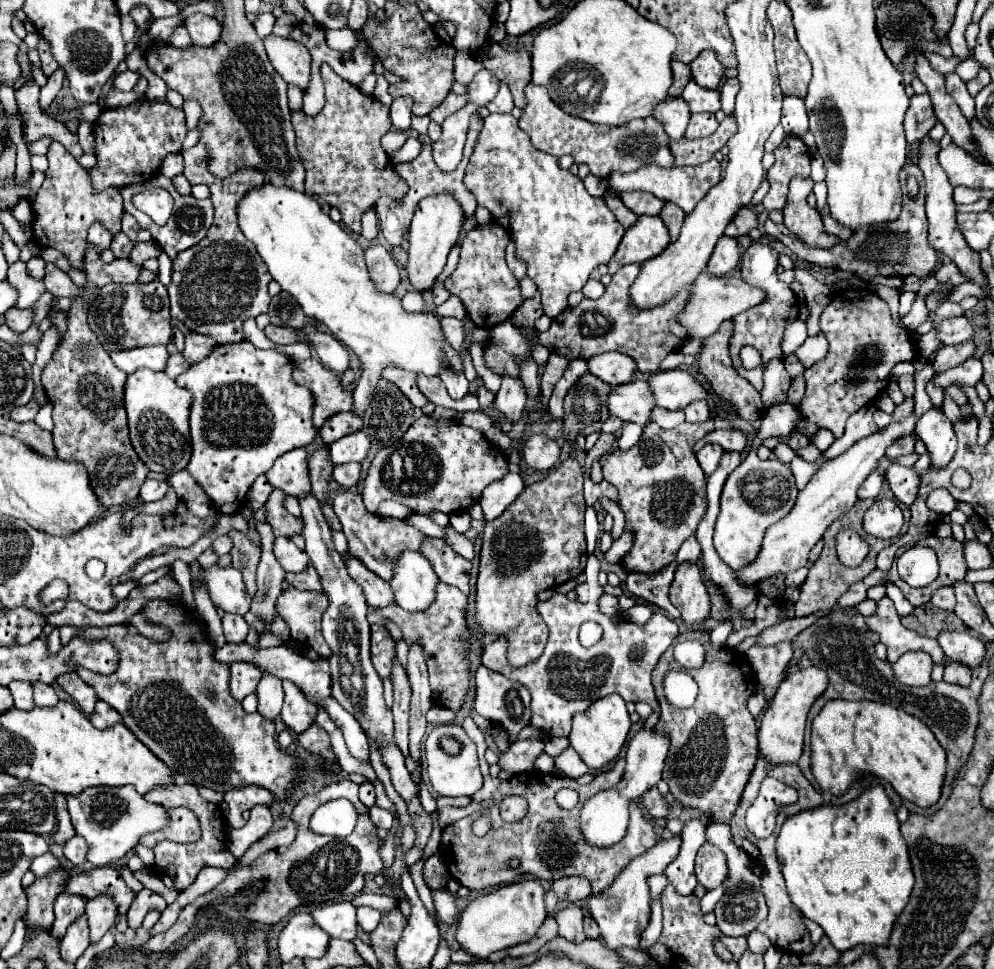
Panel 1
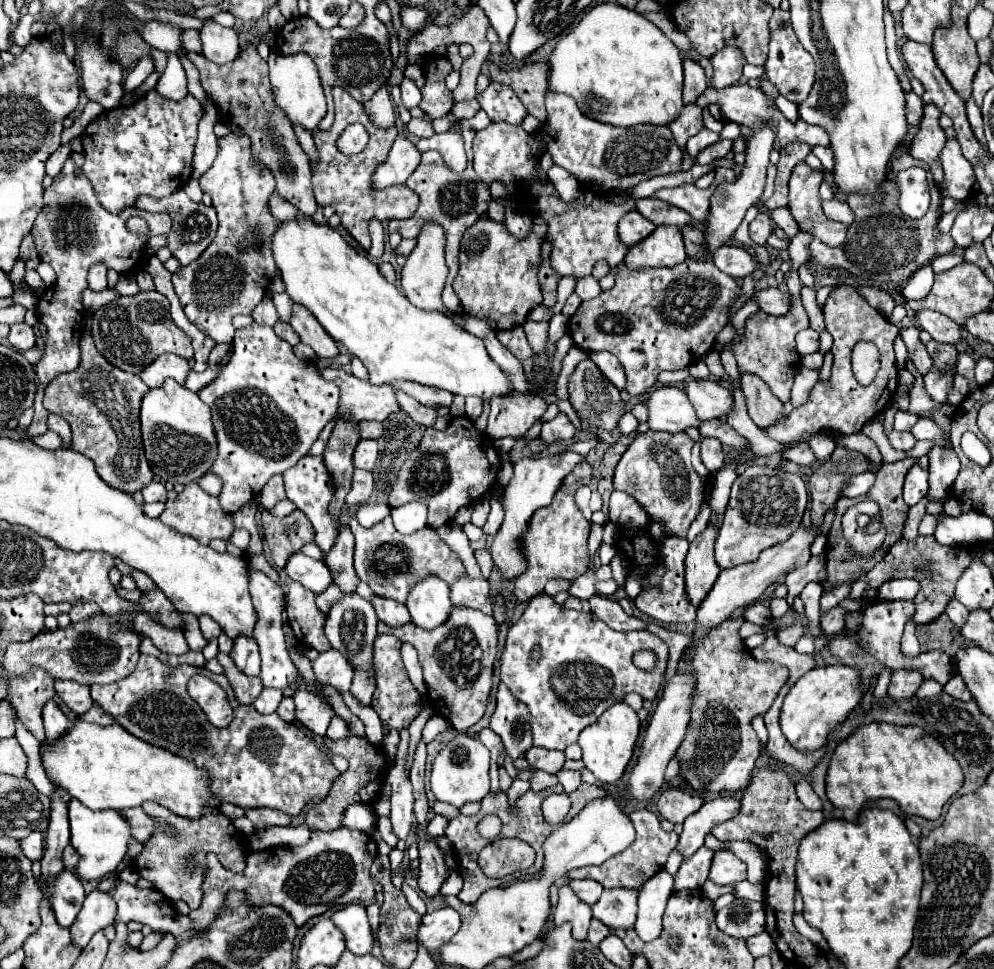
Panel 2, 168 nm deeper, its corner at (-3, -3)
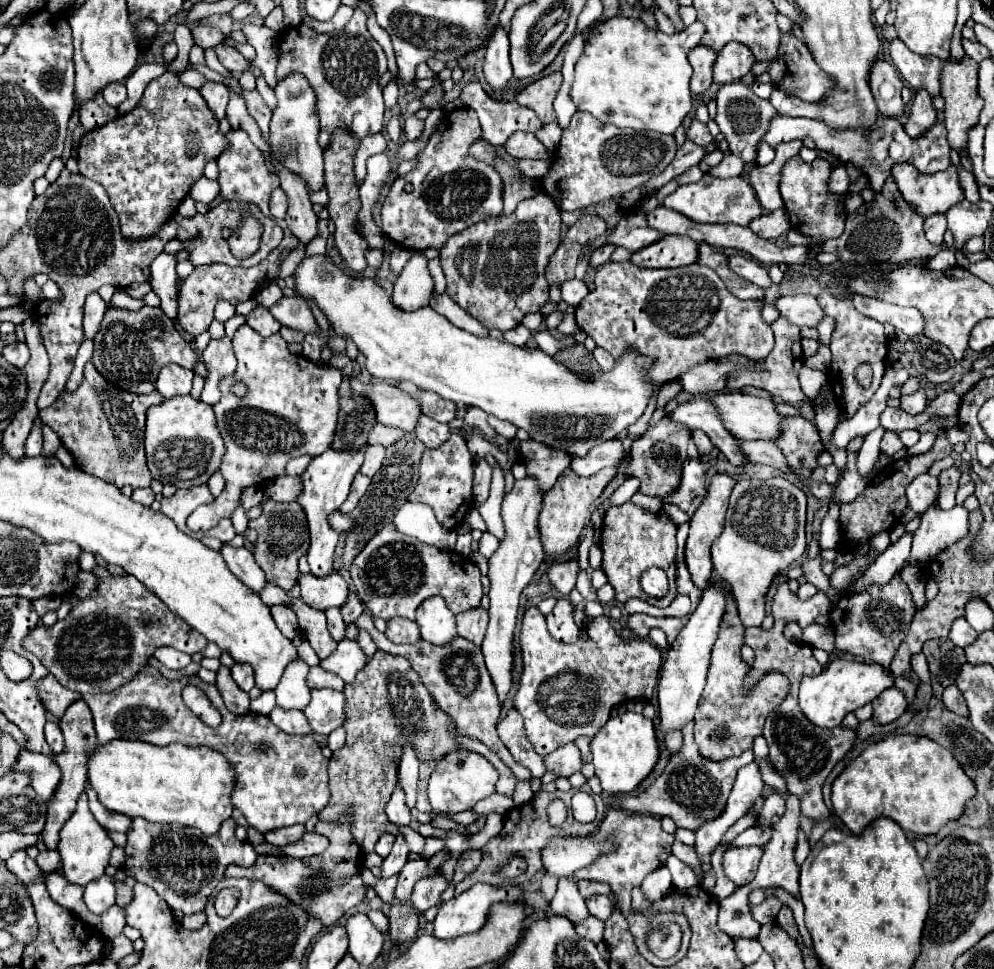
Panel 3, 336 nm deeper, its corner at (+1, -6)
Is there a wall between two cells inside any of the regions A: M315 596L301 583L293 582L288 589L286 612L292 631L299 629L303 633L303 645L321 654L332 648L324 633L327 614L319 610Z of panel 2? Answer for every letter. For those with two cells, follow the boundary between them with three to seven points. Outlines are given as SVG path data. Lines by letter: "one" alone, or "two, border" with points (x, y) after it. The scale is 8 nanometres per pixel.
A: one

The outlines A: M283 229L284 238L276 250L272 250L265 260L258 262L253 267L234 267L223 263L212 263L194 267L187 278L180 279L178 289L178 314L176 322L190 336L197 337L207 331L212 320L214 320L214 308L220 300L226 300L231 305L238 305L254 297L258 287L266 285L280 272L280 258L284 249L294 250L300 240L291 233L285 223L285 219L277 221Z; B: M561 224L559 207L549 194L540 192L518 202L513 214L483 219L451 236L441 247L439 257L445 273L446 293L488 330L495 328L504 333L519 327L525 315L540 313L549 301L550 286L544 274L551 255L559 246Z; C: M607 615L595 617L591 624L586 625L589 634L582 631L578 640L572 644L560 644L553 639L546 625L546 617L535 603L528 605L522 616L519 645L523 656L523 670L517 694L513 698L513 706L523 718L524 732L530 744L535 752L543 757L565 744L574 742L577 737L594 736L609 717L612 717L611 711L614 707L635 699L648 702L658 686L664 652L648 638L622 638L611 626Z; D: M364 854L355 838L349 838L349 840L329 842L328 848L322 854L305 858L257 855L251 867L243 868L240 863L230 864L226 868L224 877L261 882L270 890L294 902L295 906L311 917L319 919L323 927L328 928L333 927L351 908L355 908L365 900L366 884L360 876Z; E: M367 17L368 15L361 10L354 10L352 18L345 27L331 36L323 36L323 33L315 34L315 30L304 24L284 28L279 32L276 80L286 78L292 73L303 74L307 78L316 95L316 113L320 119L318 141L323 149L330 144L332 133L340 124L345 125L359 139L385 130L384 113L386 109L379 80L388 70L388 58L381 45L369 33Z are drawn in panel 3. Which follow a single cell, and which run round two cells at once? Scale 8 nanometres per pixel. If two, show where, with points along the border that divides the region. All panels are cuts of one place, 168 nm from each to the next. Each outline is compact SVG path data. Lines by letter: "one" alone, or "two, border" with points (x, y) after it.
A: one
B: one
C: one
D: one
E: one

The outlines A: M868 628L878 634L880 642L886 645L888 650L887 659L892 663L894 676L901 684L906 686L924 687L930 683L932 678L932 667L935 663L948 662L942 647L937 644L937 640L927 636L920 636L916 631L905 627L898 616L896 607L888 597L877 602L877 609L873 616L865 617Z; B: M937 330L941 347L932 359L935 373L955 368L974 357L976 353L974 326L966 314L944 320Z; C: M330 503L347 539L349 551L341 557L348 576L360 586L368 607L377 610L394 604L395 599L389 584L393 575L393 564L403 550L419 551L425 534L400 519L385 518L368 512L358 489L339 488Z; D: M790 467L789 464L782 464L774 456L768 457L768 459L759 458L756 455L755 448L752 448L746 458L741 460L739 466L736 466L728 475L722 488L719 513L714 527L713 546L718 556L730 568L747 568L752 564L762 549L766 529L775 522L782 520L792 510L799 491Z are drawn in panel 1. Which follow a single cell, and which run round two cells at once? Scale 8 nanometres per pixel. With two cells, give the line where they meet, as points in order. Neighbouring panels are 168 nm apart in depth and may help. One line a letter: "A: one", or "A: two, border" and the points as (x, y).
A: two, border (935, 662), (925, 651), (917, 649), (906, 651), (892, 664)
B: two, border (972, 339), (970, 338), (962, 343), (941, 345)
C: two, border (349, 551), (369, 568), (388, 581)
D: one

